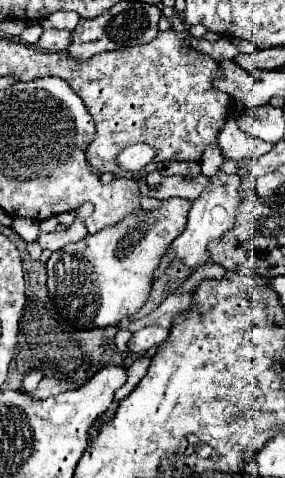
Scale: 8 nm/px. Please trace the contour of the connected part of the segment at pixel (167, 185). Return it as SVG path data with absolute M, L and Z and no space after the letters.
M204 174L196 176L194 180L182 178L182 176L166 176L156 190L150 190L150 196L160 198L160 200L166 200L172 196L196 200L208 188L208 184L210 184L210 176L204 176Z

